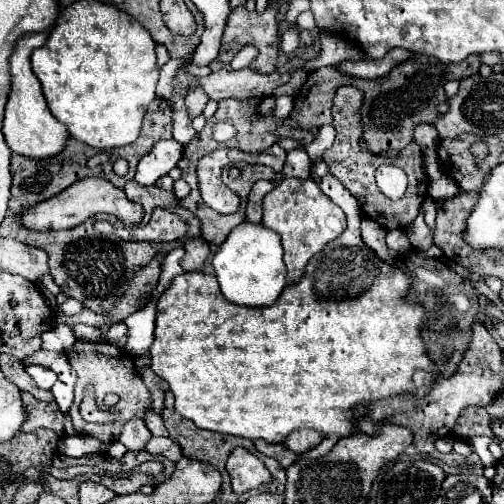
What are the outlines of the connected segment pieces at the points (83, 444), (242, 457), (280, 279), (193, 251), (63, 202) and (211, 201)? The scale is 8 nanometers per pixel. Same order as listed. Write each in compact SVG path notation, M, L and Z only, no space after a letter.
M70 435L60 441L60 453L68 457L82 457L88 453L104 453L108 449L108 443L96 441L92 437L82 437L82 435Z
M238 447L230 453L230 457L226 461L226 471L232 477L234 493L250 491L252 487L260 487L272 479L271 473L268 473L264 463L242 447Z
M244 221L238 227L234 227L212 259L212 265L214 265L214 271L216 271L216 277L218 277L218 283L220 283L224 297L230 303L244 305L244 307L268 307L268 305L272 305L278 299L278 295L282 293L282 289L286 287L286 265L282 261L282 253L284 251L282 251L280 235L276 231L270 231L262 223Z
M196 237L196 239L188 239L184 243L184 257L180 259L180 265L184 271L198 271L204 267L204 261L208 259L210 255L210 245L202 239L202 237Z
M86 177L70 185L66 191L62 191L54 199L42 201L38 207L34 207L34 211L26 211L26 215L22 215L22 223L34 231L50 231L50 229L58 231L66 227L76 227L96 213L112 213L126 225L138 225L144 217L144 209L128 201L122 189L118 189L116 185L112 185L110 181L102 177Z
M216 149L208 153L198 163L198 179L200 179L200 191L202 199L220 213L234 213L234 193L222 183L220 173L226 165L234 163L234 151L236 149Z

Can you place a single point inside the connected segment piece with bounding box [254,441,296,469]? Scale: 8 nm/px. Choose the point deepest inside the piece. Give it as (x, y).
(285, 457)

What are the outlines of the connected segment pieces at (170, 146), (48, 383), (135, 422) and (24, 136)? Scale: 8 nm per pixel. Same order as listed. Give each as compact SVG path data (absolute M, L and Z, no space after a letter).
M174 139L158 141L138 163L134 180L142 185L155 185L158 177L166 175L182 157L182 145Z
M30 365L30 367L26 367L26 371L40 389L52 389L52 385L56 381L56 373L52 369L42 367L42 365Z
M134 417L122 427L122 435L118 441L124 443L128 451L142 451L146 447L146 443L150 441L150 437L152 435L150 435L148 427L144 425L144 421Z
M32 33L22 37L16 43L16 49L12 53L12 63L10 63L10 73L12 73L12 91L8 95L8 103L6 103L6 115L4 115L4 137L8 147L28 159L48 159L54 157L58 153L64 151L66 141L70 139L68 129L54 119L54 115L50 113L46 99L42 95L40 83L36 79L36 75L32 73L30 67L30 55L34 49L38 49L40 45L44 45L48 39L46 33Z

